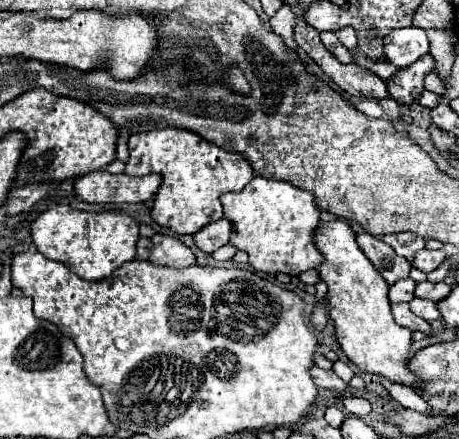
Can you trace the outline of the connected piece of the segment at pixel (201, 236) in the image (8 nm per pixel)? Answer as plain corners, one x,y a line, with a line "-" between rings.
221,217
219,221
213,221
211,225
207,225
205,229
197,231
193,235
195,239
195,245
205,251
205,253
213,253
215,249
219,249
221,245
229,243
229,235
231,235
231,223

